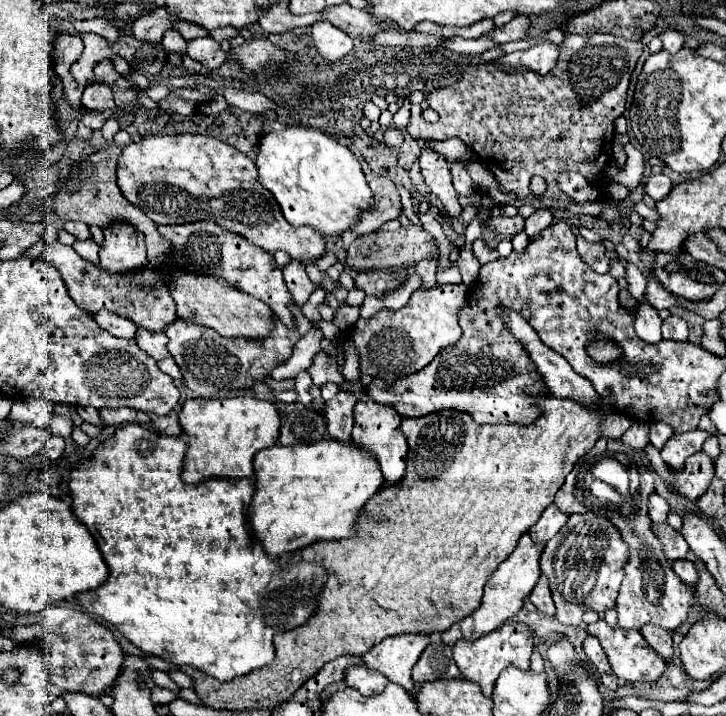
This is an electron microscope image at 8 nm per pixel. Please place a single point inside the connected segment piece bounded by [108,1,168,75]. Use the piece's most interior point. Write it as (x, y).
(148, 58)

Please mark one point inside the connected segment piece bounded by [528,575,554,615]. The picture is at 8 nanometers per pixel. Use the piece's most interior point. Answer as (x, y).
(541, 597)

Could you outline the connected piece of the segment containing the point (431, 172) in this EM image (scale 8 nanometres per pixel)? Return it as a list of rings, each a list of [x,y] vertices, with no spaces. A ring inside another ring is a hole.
[[[426,149],[420,155],[420,171],[424,175],[426,185],[438,195],[448,215],[452,219],[458,219],[462,215],[462,205],[458,203],[458,193],[452,187],[448,161],[440,153]]]

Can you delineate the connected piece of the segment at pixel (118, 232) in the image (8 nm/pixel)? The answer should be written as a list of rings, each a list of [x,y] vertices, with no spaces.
[[[116,221],[110,223],[110,227],[104,227],[104,243],[100,245],[102,269],[108,269],[110,273],[136,271],[146,263],[148,259],[142,233],[134,231],[126,221]]]

